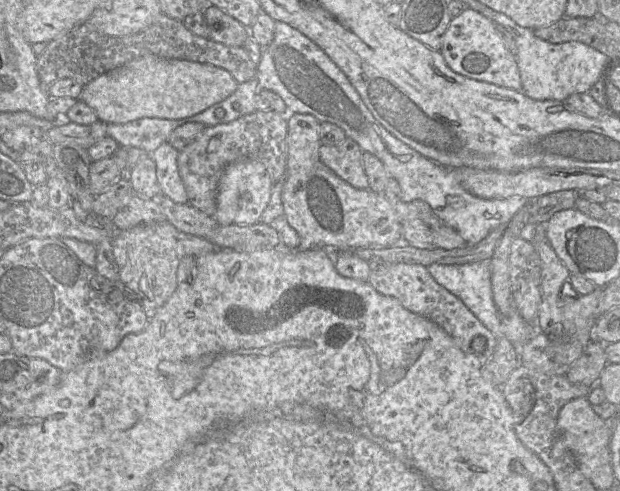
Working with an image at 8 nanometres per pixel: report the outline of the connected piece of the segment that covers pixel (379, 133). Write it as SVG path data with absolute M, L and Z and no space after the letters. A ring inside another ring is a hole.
M275 21L274 38L262 50L261 60L257 64L256 76L261 89L271 90L282 98L287 106L288 115L294 113L311 114L320 123L329 122L340 127L346 137L354 140L363 152L373 154L383 163L389 177L397 180L401 188L403 202L424 201L440 221L457 231L468 245L481 242L491 231L509 223L528 203L529 199L522 196L482 199L467 192L454 177L452 168L443 167L422 156L385 129L371 114L344 72L316 43L286 22Z

